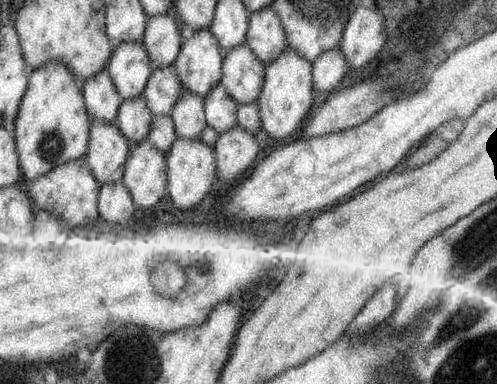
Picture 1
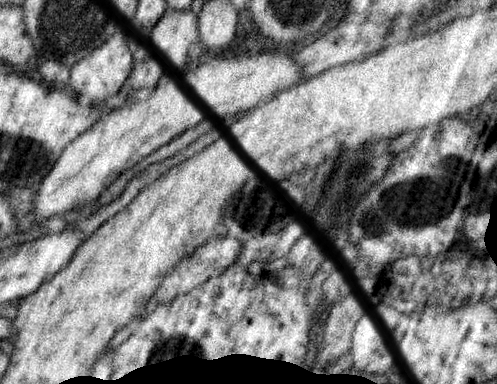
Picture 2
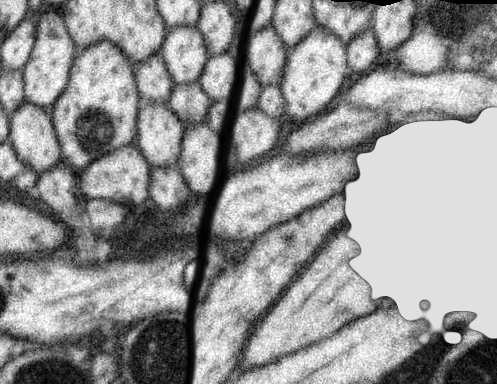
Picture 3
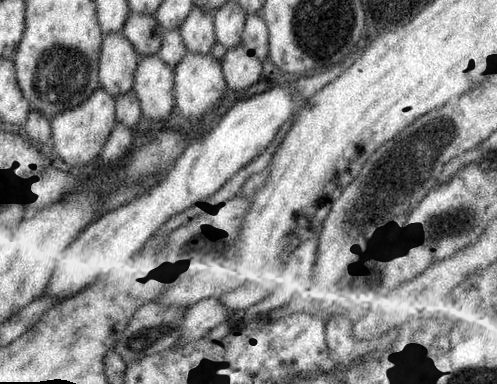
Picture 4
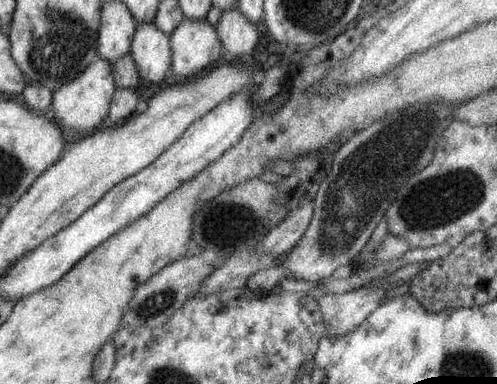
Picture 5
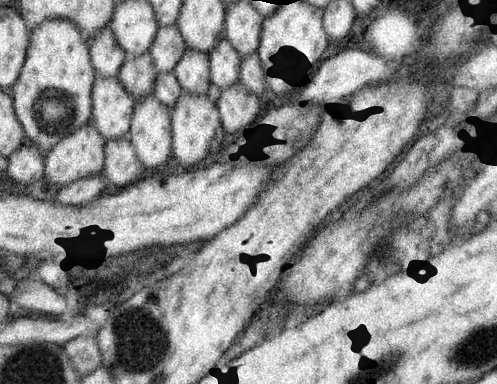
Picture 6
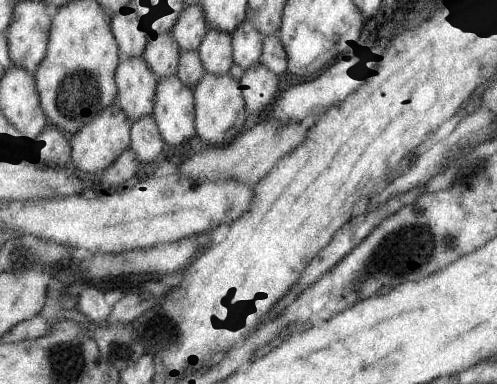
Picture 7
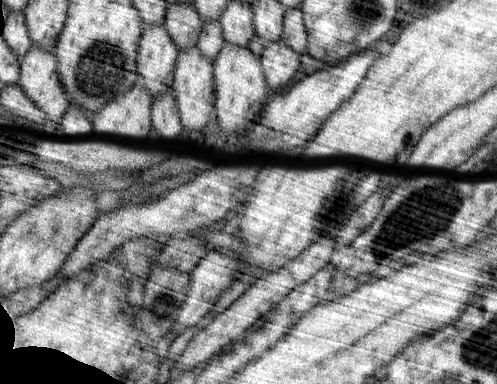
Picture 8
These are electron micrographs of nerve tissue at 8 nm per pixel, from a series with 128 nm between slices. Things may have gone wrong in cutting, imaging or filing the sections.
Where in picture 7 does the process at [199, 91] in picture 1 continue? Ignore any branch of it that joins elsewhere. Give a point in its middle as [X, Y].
[224, 2]

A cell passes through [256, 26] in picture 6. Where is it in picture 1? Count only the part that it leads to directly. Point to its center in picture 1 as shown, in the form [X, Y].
[242, 72]

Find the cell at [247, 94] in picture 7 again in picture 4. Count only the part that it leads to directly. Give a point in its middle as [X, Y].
[241, 71]

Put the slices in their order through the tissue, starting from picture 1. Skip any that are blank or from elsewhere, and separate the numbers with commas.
1, 3, 6, 7, 8, 4, 5, 2

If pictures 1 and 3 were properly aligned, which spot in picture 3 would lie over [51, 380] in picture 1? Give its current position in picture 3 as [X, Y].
[80, 372]

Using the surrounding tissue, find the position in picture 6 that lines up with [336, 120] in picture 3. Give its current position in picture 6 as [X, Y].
[316, 104]

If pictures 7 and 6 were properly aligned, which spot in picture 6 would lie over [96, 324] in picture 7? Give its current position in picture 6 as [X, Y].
[71, 330]

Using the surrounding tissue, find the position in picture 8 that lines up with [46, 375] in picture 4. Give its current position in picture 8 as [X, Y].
[79, 334]

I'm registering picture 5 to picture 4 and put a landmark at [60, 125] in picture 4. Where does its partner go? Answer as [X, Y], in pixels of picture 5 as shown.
[58, 104]

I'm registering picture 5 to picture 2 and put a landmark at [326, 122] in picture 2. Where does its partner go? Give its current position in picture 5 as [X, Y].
[338, 120]

